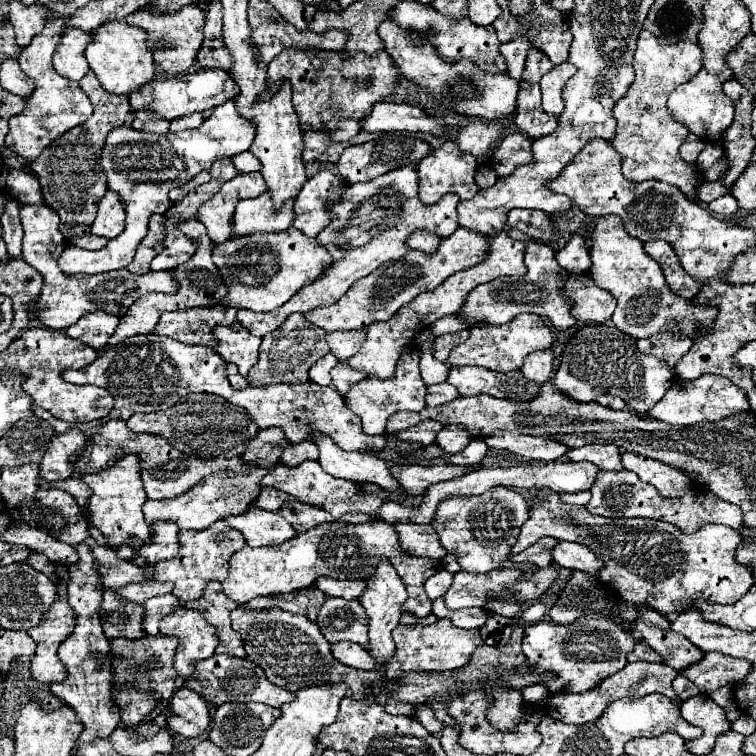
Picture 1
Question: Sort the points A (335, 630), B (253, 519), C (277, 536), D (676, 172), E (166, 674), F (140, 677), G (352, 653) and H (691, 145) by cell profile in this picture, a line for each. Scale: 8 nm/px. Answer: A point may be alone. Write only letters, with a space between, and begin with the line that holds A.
A
B C
D
E F
G
H

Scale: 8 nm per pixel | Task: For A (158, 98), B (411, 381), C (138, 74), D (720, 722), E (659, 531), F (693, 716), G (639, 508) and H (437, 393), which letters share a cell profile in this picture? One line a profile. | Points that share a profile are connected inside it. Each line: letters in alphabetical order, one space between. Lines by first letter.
A
B
C
D F
E
G
H

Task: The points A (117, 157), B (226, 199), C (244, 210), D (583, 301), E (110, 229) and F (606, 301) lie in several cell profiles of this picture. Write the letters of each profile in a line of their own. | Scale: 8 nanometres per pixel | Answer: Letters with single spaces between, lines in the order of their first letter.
A
B
C
D F
E

